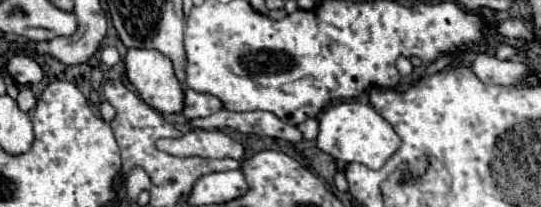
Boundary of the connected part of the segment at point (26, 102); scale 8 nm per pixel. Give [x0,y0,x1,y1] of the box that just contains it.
[16,86,36,112]

